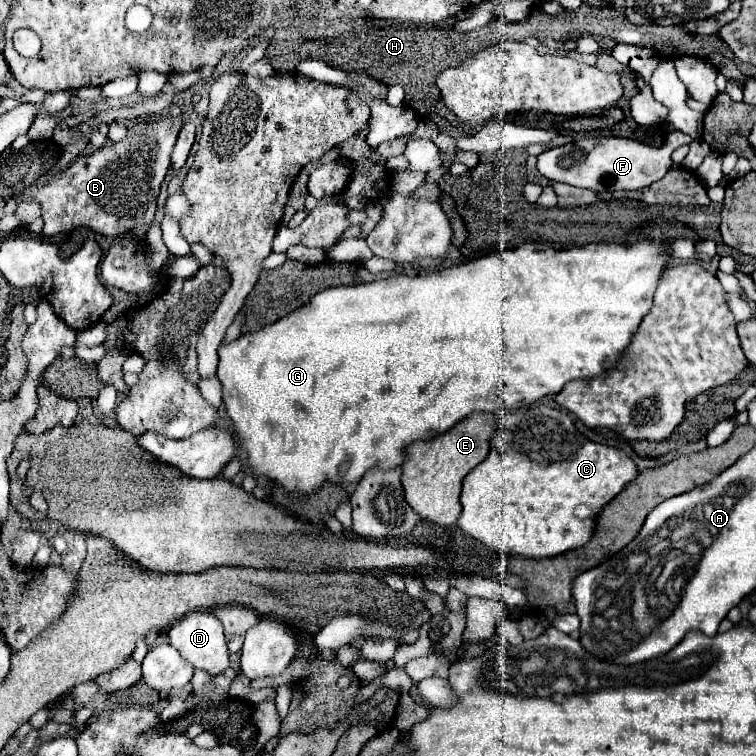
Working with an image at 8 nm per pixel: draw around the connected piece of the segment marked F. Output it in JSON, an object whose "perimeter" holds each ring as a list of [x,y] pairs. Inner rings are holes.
{"perimeter":[[[674,131],[667,136],[667,142],[659,148],[647,146],[637,140],[617,138],[617,136],[599,136],[599,138],[579,138],[573,144],[545,150],[537,158],[537,170],[551,182],[565,182],[575,188],[587,188],[597,194],[615,192],[615,190],[637,190],[661,180],[669,166],[671,154],[679,146],[689,145],[693,138],[685,132]]]}

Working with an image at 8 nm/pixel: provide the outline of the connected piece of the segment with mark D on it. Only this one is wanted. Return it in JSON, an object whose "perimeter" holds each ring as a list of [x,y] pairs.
{"perimeter":[[[191,612],[191,614],[187,614],[183,620],[179,620],[177,624],[171,626],[167,636],[169,636],[169,644],[177,648],[181,658],[185,658],[197,670],[205,670],[211,676],[217,676],[229,666],[223,626],[219,624],[219,620],[215,616],[211,616],[211,612]]]}

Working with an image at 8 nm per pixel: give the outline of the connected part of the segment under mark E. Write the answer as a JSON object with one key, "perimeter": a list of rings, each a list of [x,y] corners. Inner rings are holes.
{"perimeter":[[[475,412],[467,418],[463,418],[461,422],[457,422],[449,432],[443,432],[431,440],[419,440],[415,444],[411,444],[405,454],[407,454],[407,462],[401,466],[403,468],[403,488],[405,488],[405,498],[411,504],[411,508],[429,522],[435,522],[439,526],[453,526],[461,514],[461,502],[459,502],[459,494],[461,494],[461,482],[463,478],[485,460],[485,456],[489,454],[491,448],[491,436],[497,432],[499,428],[499,416],[497,414],[489,414],[489,412]]]}

